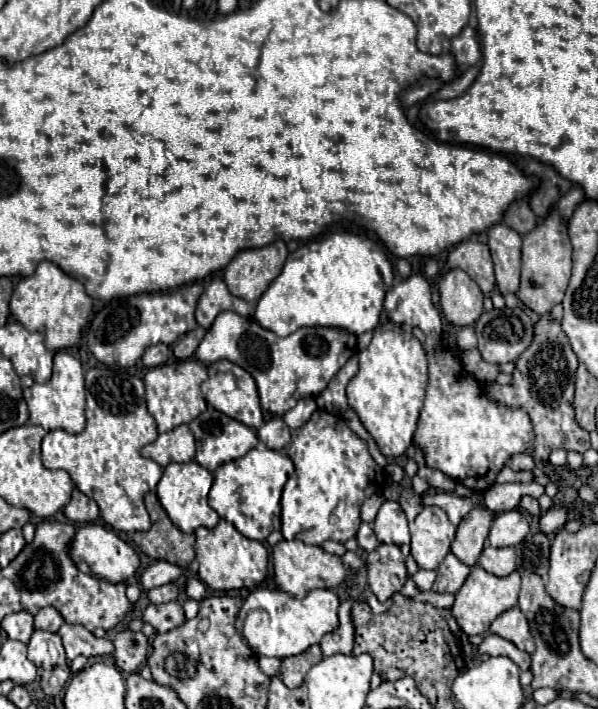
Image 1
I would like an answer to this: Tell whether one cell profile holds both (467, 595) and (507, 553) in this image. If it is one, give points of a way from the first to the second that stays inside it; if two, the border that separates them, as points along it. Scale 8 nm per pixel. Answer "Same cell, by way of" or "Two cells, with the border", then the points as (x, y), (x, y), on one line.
Two cells, with the border (478, 564), (487, 573), (492, 573), (497, 577), (507, 577), (507, 575), (518, 569)

